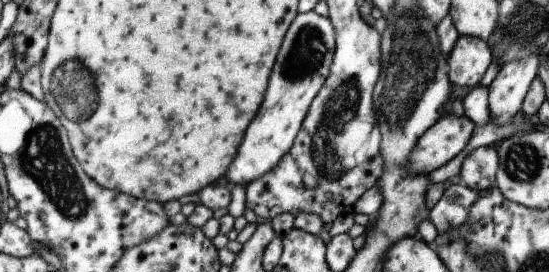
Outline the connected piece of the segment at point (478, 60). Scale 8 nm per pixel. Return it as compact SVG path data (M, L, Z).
M459 36L446 58L449 81L459 87L477 85L491 59L485 40L475 36Z

